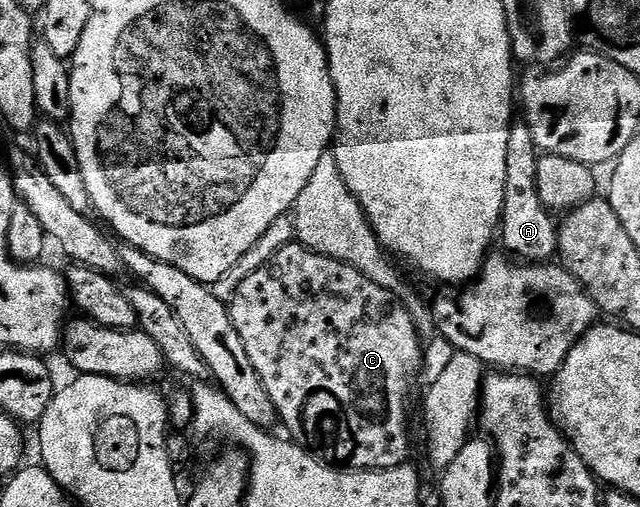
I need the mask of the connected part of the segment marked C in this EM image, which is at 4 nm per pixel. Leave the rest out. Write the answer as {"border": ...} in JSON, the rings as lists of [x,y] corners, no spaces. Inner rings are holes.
{"border":[[[300,244],[284,246],[265,266],[247,276],[239,284],[234,298],[227,303],[230,318],[239,332],[240,339],[243,340],[251,365],[277,409],[280,425],[283,424],[289,429],[287,434],[292,441],[320,458],[322,462],[350,470],[386,470],[400,466],[408,459],[405,458],[409,454],[409,446],[405,443],[405,401],[409,398],[413,377],[421,366],[421,338],[417,335],[417,326],[413,323],[405,304],[402,299],[395,298],[391,292],[387,292],[387,288],[379,288],[375,280],[367,280],[363,272],[339,260],[331,260],[327,256],[316,254],[314,250],[308,250]]]}

